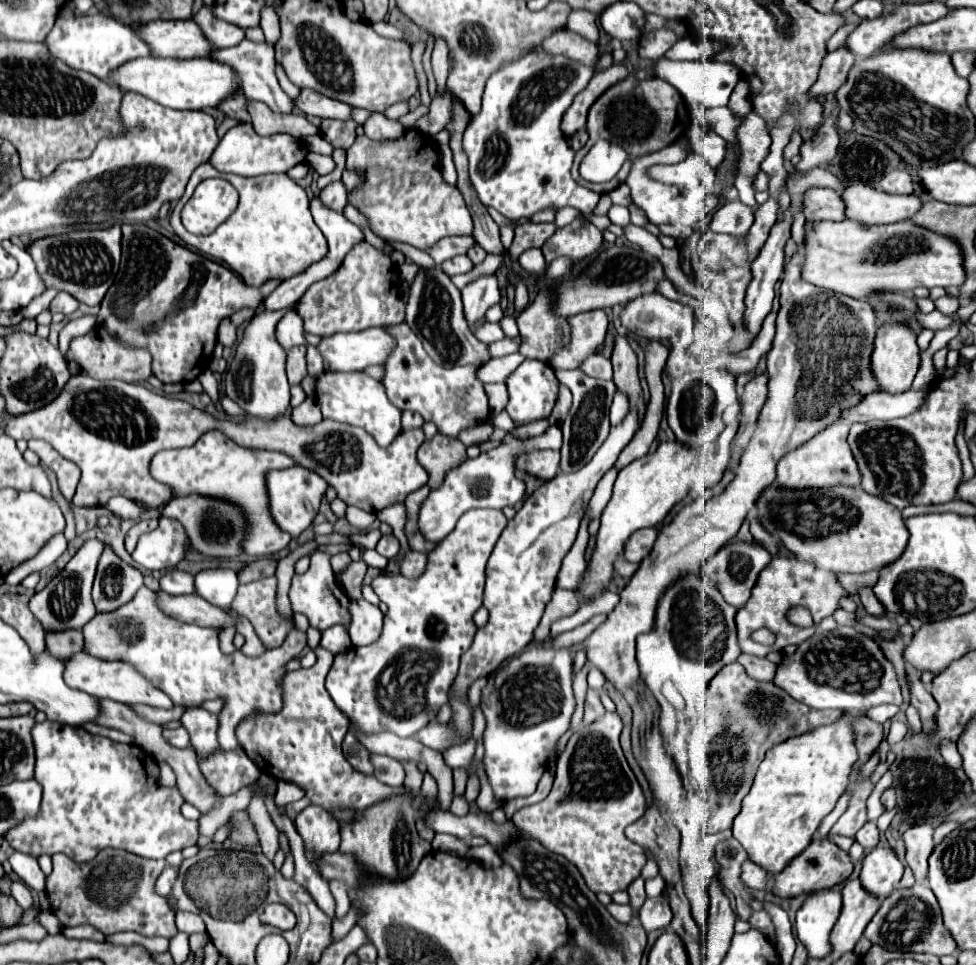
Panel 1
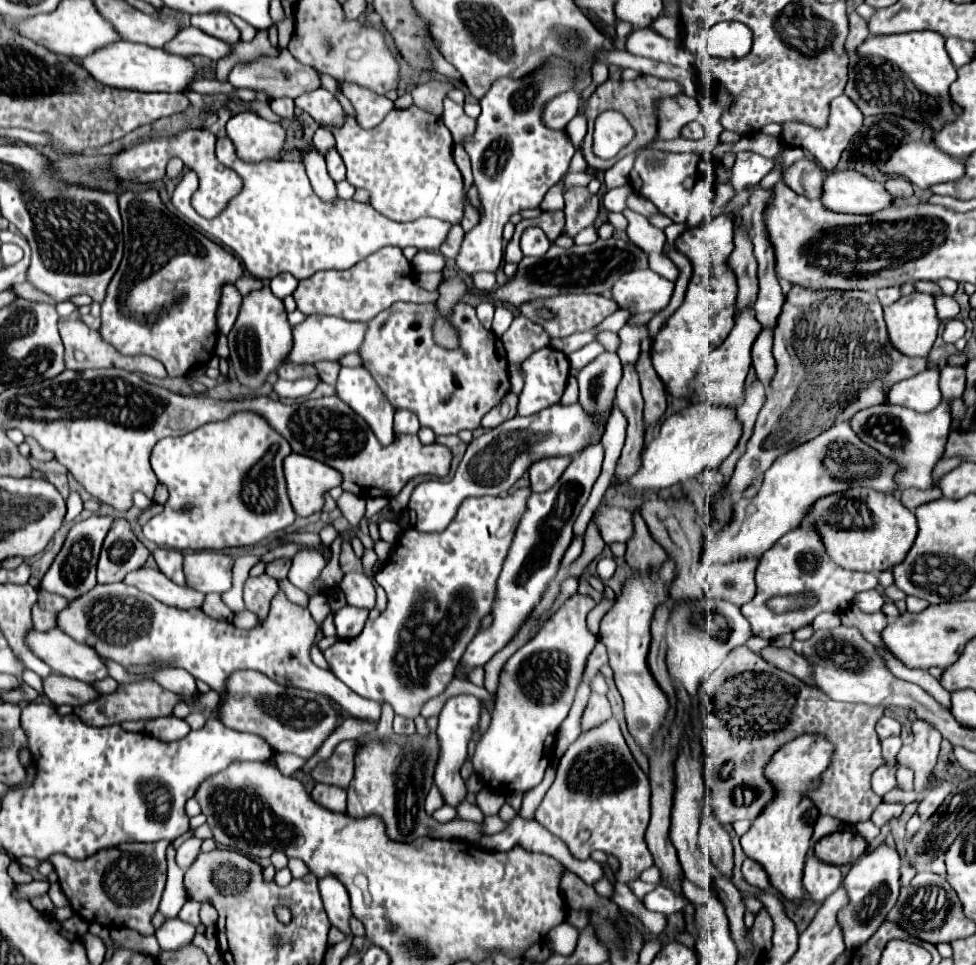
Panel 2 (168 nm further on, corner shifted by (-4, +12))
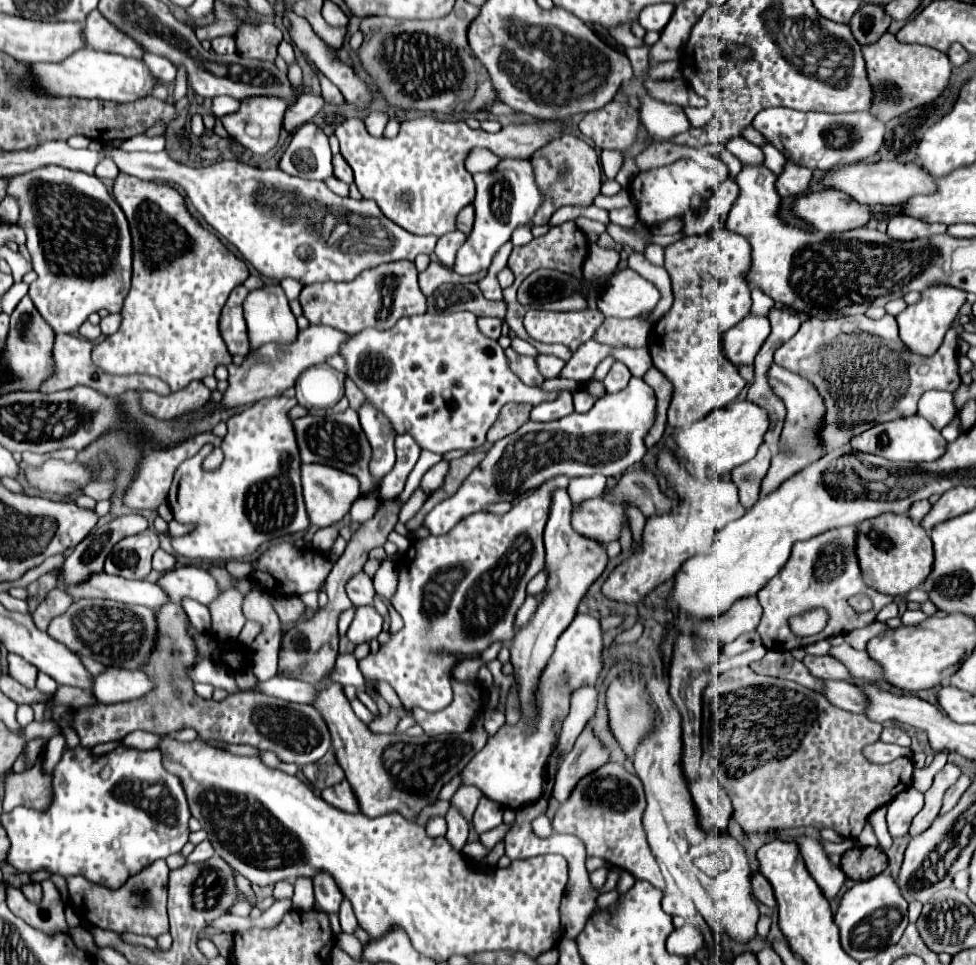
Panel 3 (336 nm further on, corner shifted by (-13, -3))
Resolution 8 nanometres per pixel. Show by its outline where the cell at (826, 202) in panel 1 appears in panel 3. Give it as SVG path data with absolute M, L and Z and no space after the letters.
M785 163L783 173L777 177L777 191L783 199L793 199L797 195L803 195L809 189L811 183L811 171L797 165L797 163Z

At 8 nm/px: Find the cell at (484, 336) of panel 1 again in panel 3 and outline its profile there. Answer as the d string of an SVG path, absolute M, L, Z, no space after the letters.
M479 317L479 319L477 319L477 325L479 325L479 329L483 331L483 335L487 335L487 337L491 337L491 339L499 339L503 321L497 319L497 317Z

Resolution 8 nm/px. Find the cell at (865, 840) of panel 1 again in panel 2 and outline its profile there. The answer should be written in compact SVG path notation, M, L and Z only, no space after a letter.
M880 804L876 810L874 810L874 814L872 814L872 822L878 826L878 828L882 828L884 824L888 824L892 818L898 818L900 814L902 814L902 810L904 810L904 806L898 806L898 804Z

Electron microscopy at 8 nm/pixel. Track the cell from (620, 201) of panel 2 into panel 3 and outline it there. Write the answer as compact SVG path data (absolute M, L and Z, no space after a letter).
M623 207L623 209L613 209L609 211L611 223L623 225L623 227L633 227L637 223L637 213L633 207Z

